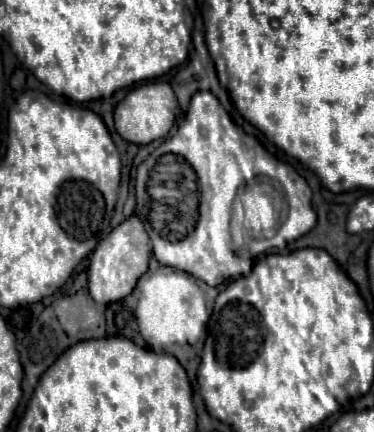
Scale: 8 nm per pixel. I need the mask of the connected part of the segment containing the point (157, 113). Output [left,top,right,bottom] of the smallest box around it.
[114,82,178,144]

